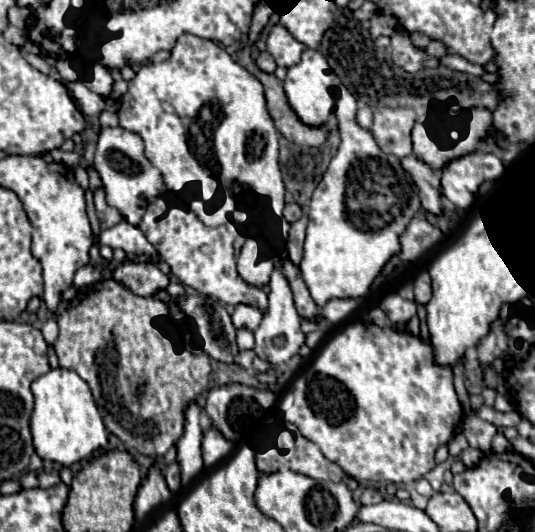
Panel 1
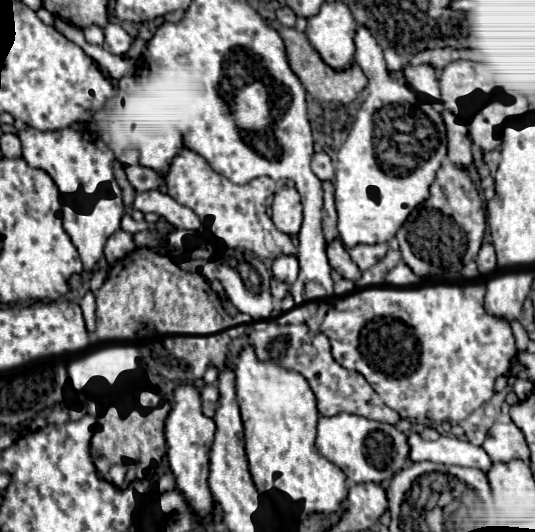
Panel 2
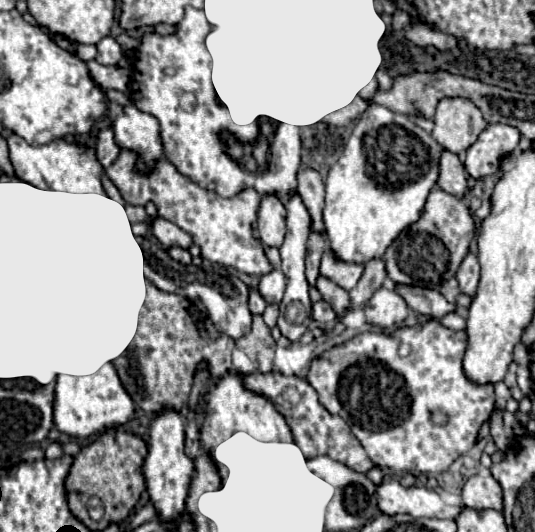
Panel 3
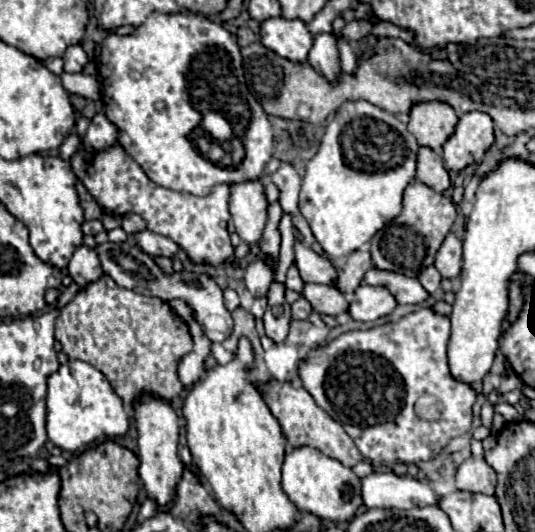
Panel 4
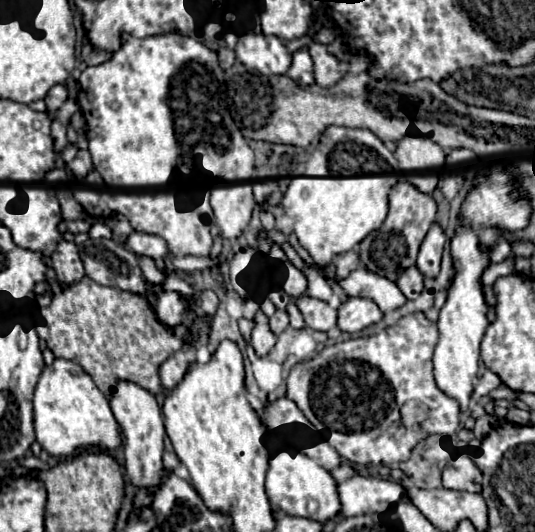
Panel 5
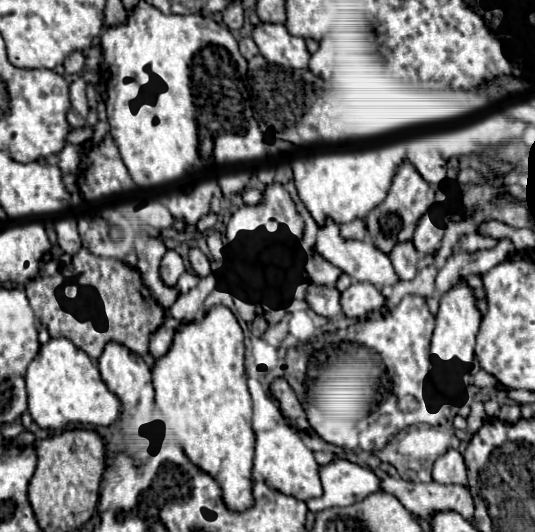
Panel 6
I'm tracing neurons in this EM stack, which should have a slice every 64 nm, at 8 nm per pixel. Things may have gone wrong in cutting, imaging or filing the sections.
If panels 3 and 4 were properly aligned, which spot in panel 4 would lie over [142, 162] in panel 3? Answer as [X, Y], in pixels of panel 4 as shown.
[117, 170]

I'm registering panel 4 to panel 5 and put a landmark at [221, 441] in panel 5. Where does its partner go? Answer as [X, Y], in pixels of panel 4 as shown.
[235, 432]

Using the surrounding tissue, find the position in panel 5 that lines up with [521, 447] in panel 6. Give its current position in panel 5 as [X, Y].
[532, 446]

